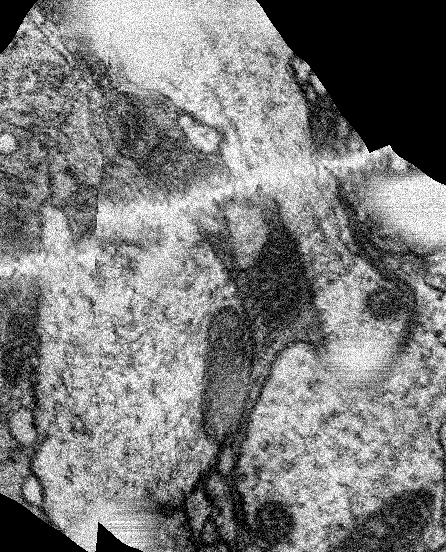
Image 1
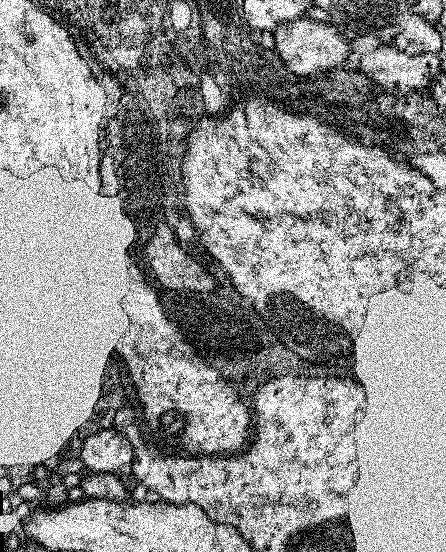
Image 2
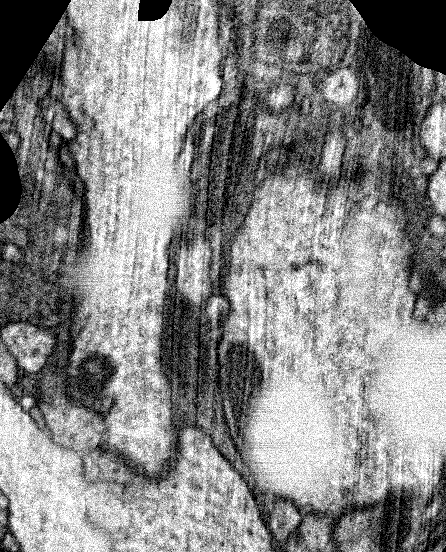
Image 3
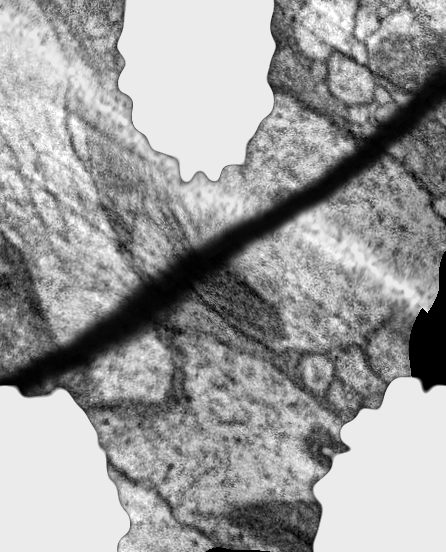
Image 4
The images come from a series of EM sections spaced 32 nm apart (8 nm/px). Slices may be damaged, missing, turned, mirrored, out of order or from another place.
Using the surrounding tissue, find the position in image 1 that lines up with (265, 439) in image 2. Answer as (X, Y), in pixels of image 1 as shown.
(338, 396)

